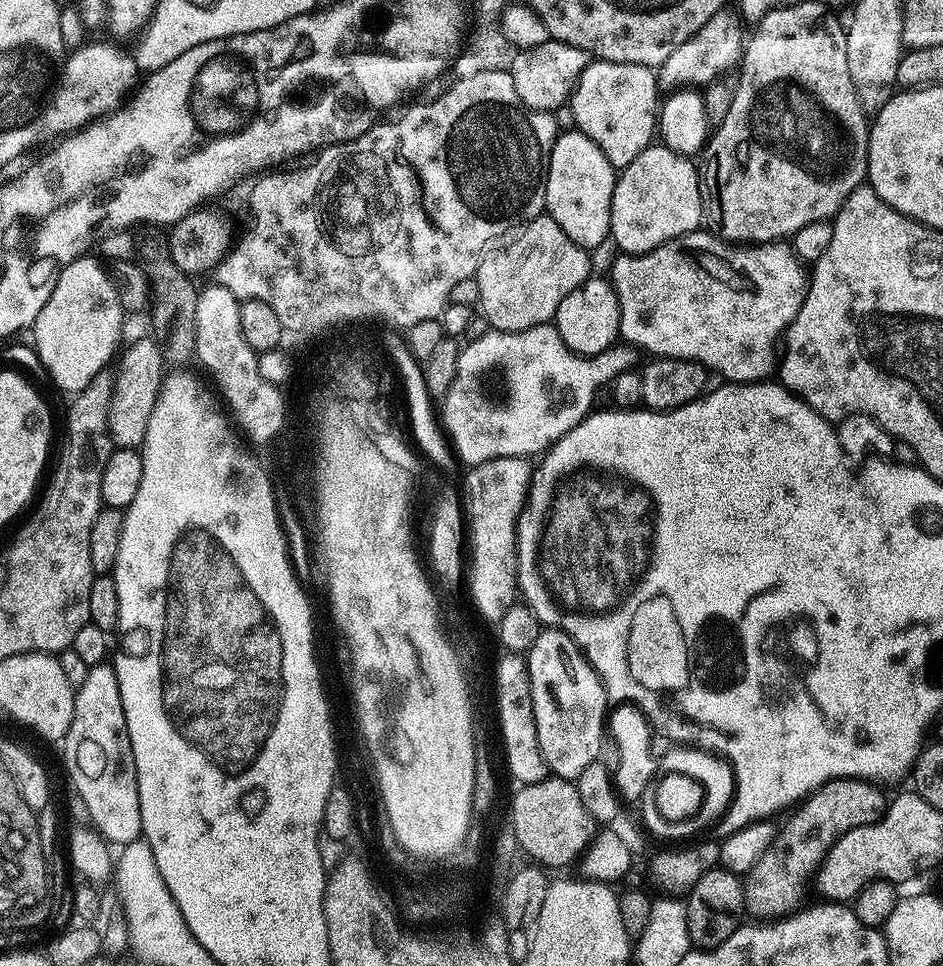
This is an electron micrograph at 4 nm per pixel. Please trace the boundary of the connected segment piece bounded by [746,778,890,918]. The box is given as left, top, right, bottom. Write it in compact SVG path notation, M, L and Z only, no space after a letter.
M859 778L827 780L799 805L800 810L776 836L776 841L746 876L746 908L756 918L783 918L801 903L804 880L813 877L826 854L850 830L878 822L890 800L879 783Z

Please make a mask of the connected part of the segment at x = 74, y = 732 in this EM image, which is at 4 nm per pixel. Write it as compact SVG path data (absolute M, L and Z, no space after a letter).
M110 664L93 665L85 682L75 696L74 718L70 730L62 741L66 768L70 774L71 787L85 800L90 811L93 827L109 843L123 846L141 837L141 804L137 792L136 763L133 760L132 743L126 726L125 711L122 710L120 683L115 667Z

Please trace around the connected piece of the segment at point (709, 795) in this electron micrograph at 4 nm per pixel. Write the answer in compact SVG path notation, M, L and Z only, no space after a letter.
M680 746L675 749L677 752L668 752L664 757L660 756L658 767L661 770L668 770L668 776L674 774L682 774L682 776L690 778L699 785L700 802L696 804L696 808L692 810L691 815L680 816L682 820L660 820L660 816L656 814L656 810L652 808L652 802L644 796L638 801L638 808L644 815L644 820L648 823L648 828L652 832L657 832L660 836L665 836L668 840L676 840L672 842L680 842L683 836L692 836L699 828L704 828L713 823L717 818L724 815L728 809L729 802L732 801L732 793L734 791L734 777L731 767L723 759L717 758L715 755L709 754L699 748L691 746Z

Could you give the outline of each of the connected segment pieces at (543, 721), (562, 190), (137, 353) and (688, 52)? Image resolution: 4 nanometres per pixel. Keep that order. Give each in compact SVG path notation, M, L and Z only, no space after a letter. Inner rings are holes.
M545 627L538 634L538 642L526 653L528 661L528 677L530 678L530 694L534 706L534 726L538 730L538 746L548 771L561 780L575 781L576 777L590 766L601 755L600 743L606 740L606 713L610 708L608 693L600 675L587 660L579 646L566 633L558 628Z
M579 130L571 131L561 131L552 147L544 206L547 215L562 226L570 242L578 242L578 246L595 250L603 240L609 239L612 230L610 210L618 172L606 154L602 154L602 150L598 150L598 146L586 138L586 134Z
M151 335L144 336L141 340L136 340L128 349L123 349L119 357L120 370L116 372L116 386L112 391L112 402L110 404L110 414L108 415L108 434L112 438L113 445L117 448L139 449L146 438L146 426L150 426L150 414L154 414L154 406L160 397L160 388L164 385L166 375L166 365L164 355L160 349L160 344Z
M725 10L714 14L698 34L694 34L690 39L678 46L670 58L661 64L658 69L658 80L661 85L668 86L707 86L721 74L727 73L735 62L742 56L742 41L746 32L740 29L741 19L732 10ZM700 84L700 85L696 85Z

